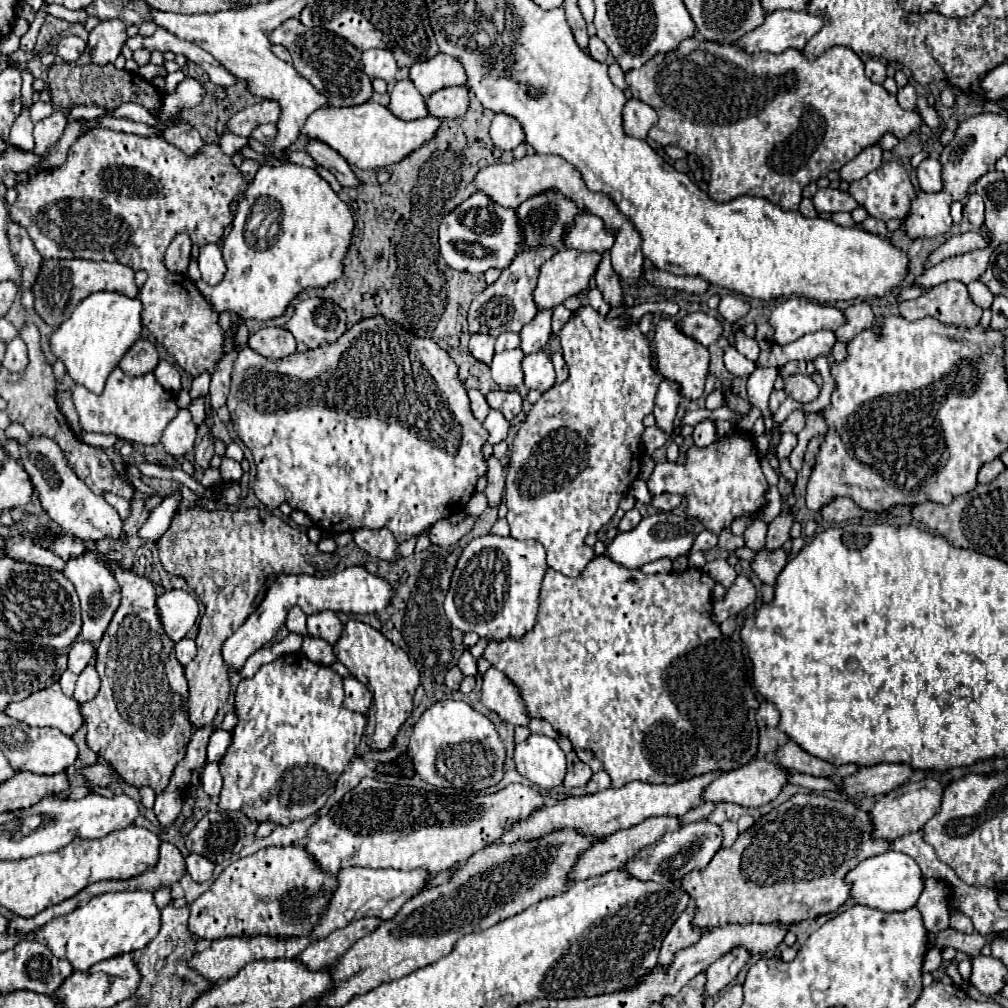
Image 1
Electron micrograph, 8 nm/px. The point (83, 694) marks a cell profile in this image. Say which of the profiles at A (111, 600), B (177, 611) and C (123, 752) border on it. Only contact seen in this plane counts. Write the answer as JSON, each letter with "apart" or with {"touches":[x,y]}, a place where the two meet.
{"A":"apart","B":"apart","C":{"touches":[99,687]}}

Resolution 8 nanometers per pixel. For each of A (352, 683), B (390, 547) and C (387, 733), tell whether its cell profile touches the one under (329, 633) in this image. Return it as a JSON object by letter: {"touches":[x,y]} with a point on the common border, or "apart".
{"A":"apart","B":"apart","C":{"touches":[340,634]}}

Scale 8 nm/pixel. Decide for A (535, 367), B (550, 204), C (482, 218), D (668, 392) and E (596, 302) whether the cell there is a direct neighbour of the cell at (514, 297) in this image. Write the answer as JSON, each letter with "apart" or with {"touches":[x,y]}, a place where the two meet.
{"A":"apart","B":{"touches":[539,247]},"C":{"touches":[512,260]},"D":"apart","E":"apart"}

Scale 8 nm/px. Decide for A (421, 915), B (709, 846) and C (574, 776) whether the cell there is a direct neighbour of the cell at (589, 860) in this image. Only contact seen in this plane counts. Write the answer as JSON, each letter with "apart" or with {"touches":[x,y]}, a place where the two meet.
{"A":{"touches":[577,859]},"B":{"touches":[651,844]},"C":"apart"}

